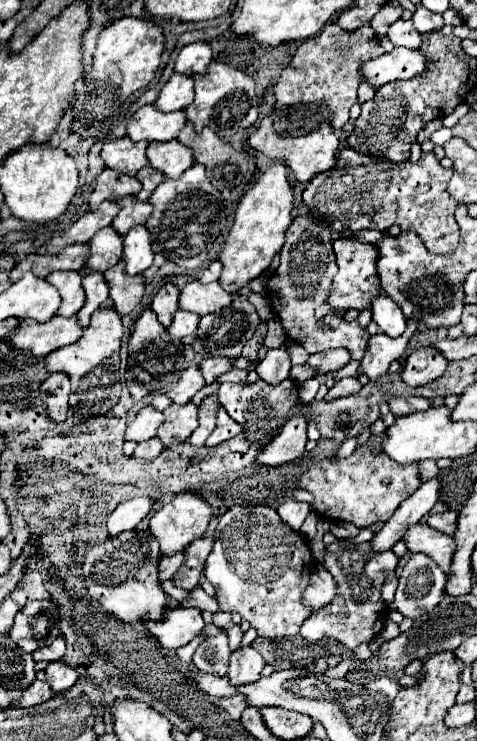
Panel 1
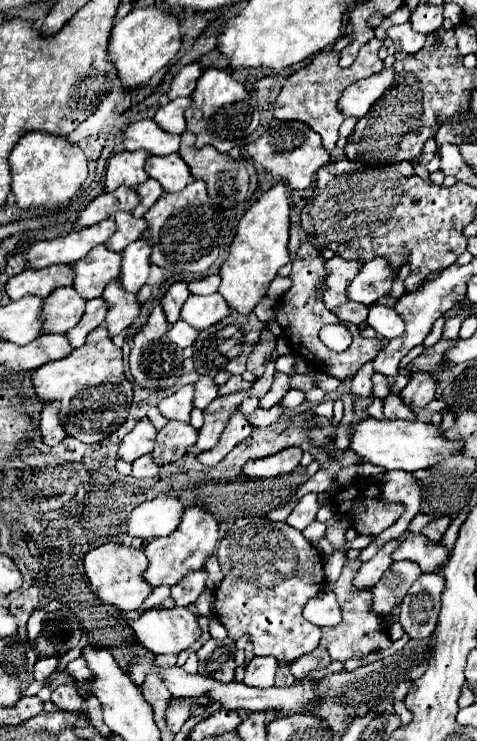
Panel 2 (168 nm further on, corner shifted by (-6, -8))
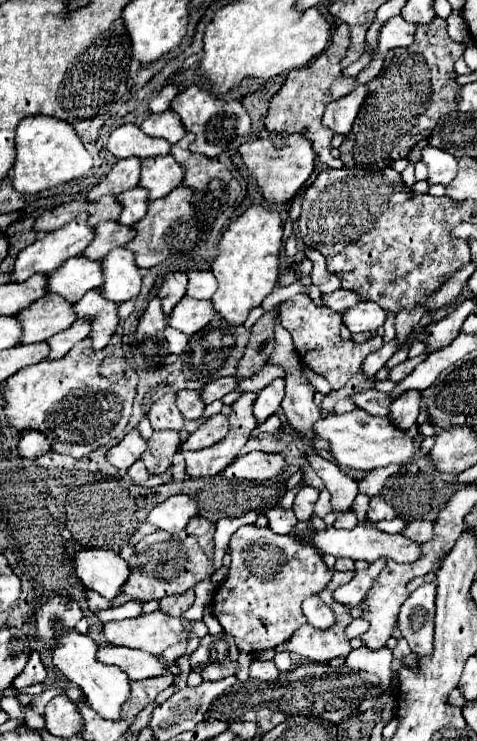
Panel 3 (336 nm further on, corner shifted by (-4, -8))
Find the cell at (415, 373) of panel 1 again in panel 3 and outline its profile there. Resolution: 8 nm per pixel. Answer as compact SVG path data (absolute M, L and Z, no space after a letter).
M406 390L402 396L392 400L390 420L398 422L398 426L402 426L402 430L408 430L416 422L416 418L418 418L420 400L422 400L422 392Z

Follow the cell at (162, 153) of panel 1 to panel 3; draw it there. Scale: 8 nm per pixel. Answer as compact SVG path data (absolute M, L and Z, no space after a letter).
M154 156L142 160L142 178L140 186L150 190L150 200L158 200L166 194L170 194L174 188L182 184L182 168L178 162L168 156Z

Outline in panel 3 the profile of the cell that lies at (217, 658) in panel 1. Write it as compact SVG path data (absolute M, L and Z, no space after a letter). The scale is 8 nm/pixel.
M228 634L220 636L204 636L200 646L190 656L192 670L200 672L204 680L222 680L234 674L234 666L238 660L238 648L234 638Z

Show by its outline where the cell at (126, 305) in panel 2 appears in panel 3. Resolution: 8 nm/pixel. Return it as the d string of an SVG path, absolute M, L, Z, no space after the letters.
M90 290L84 294L82 300L78 300L74 304L74 312L76 316L90 316L92 318L92 330L90 330L90 338L92 338L92 348L94 350L102 350L112 334L116 332L120 318L118 318L118 304L110 302L104 298L102 290Z

